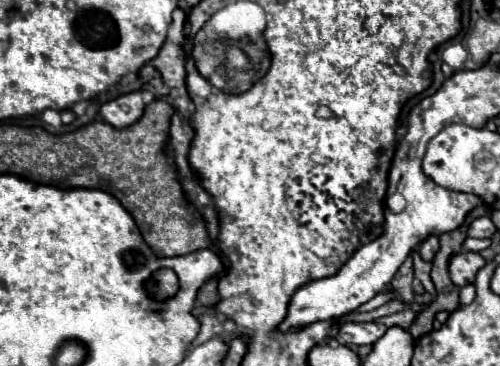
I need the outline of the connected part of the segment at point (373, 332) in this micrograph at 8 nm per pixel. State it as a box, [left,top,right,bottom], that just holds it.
[336,322,386,346]

